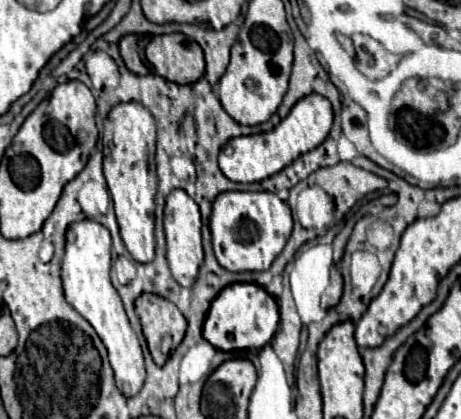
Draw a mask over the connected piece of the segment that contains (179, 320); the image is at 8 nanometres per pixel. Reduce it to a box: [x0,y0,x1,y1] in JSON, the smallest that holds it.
[135,294,187,366]

